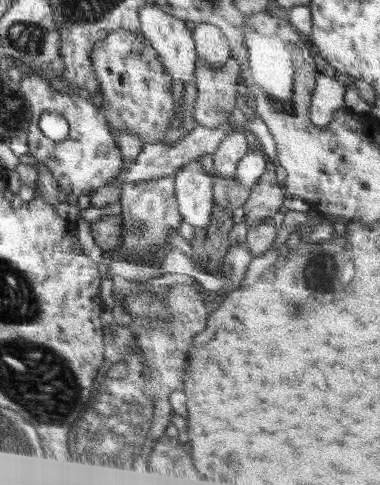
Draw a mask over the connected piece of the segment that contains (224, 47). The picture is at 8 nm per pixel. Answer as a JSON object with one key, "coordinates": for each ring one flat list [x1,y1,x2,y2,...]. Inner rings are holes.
{"coordinates":[[197,22,195,27,194,40,197,41,198,58,211,66,225,65,232,57,232,49,221,28,202,22]]}

